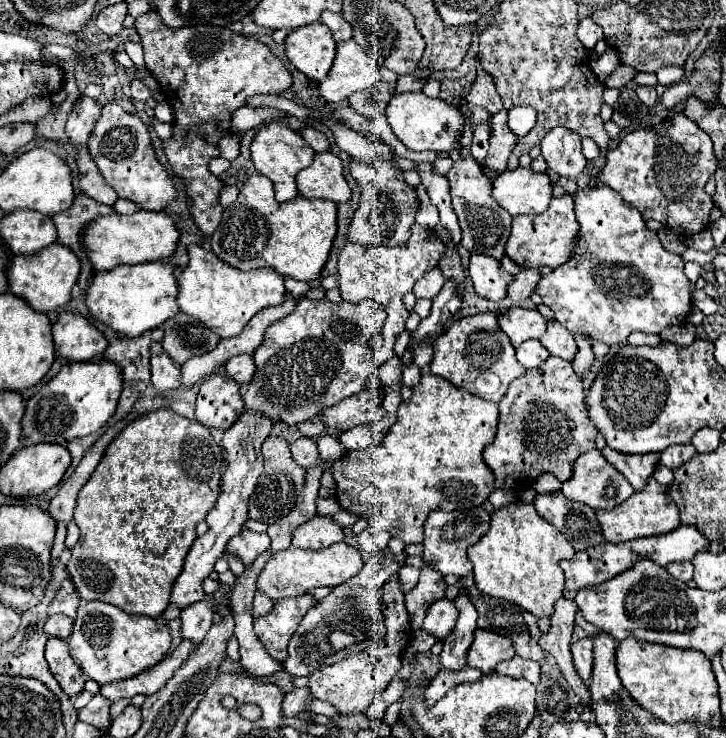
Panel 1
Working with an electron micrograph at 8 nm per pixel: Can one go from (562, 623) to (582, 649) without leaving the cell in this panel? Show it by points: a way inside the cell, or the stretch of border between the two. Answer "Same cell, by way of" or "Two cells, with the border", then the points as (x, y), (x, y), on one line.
Two cells, with the border (572, 643), (570, 649), (572, 652), (575, 670), (577, 671), (577, 674), (581, 676), (581, 678), (586, 683), (588, 683)

